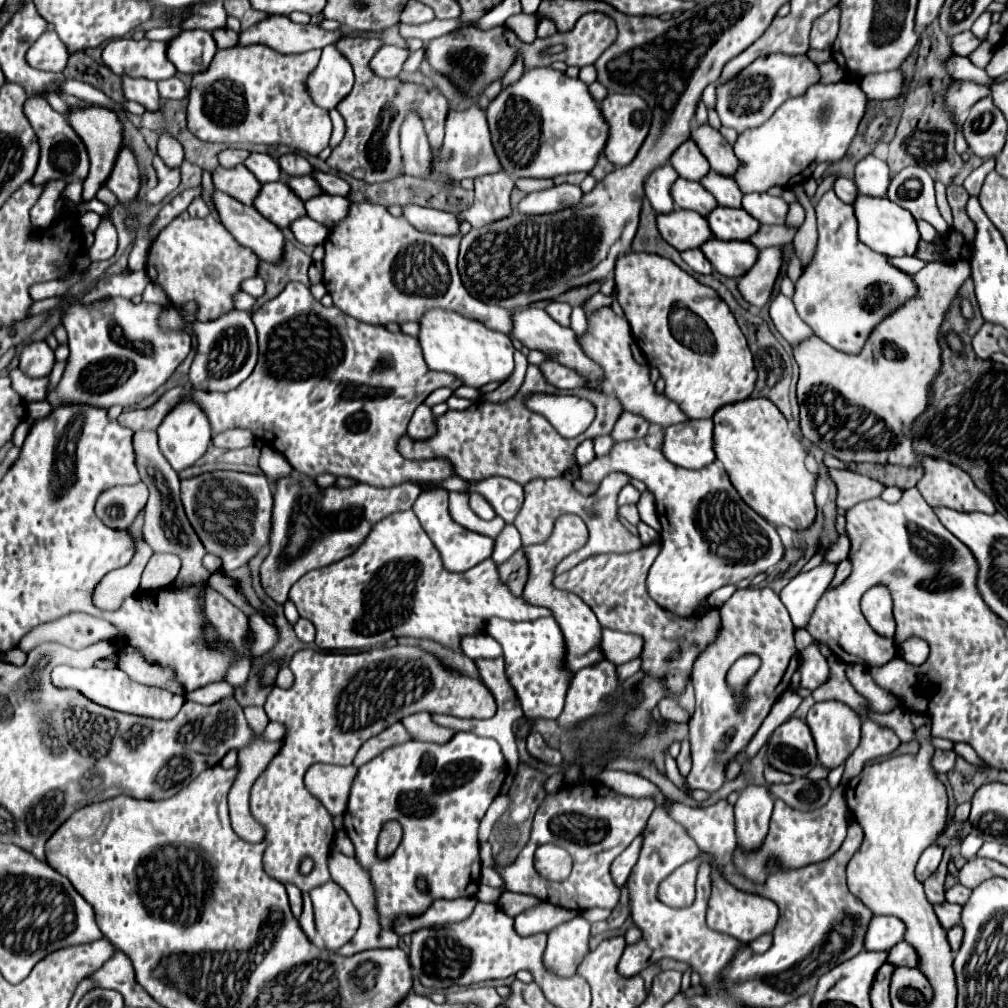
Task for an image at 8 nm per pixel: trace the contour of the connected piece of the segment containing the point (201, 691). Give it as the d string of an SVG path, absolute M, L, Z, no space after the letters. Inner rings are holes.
M211 682L211 684L205 684L203 688L197 688L193 690L187 698L193 700L193 702L199 702L203 706L209 706L209 704L215 704L227 696L233 696L233 686L227 684L227 682Z

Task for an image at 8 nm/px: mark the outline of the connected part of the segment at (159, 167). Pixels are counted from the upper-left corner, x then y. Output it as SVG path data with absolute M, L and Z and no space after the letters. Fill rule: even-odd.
M155 156L153 166L155 166L155 170L157 170L159 184L157 184L153 190L147 192L147 196L145 196L147 206L159 204L169 192L173 192L173 190L179 186L179 170L171 170L171 168L167 168L159 156Z

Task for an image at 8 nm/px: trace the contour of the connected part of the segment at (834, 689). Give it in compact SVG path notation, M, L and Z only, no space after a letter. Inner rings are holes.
M835 656L827 658L831 664L831 680L827 684L823 684L823 688L817 688L813 692L815 702L825 702L825 700L837 700L847 704L855 714L859 714L861 718L871 714L873 708L869 704L867 698L863 698L845 678L845 664L839 662Z

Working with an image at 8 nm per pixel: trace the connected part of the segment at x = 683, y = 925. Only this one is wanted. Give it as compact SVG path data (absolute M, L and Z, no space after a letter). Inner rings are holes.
M657 806L643 830L643 846L639 852L639 860L627 878L629 912L643 936L639 942L625 948L619 962L619 974L633 976L639 974L649 964L659 962L661 958L673 958L673 960L687 960L687 964L691 964L693 970L701 974L703 984L711 984L719 978L719 972L727 966L735 950L743 946L743 942L737 942L727 934L719 934L707 928L705 924L705 910L711 896L711 866L707 862L701 862L697 870L697 900L693 902L693 906L681 910L667 908L655 898L659 882L681 864L695 860L699 854L701 850L695 844L695 840L689 836L689 832L669 816L669 810L665 806Z

